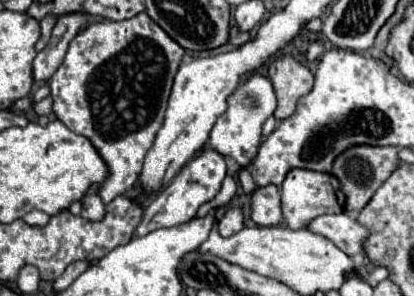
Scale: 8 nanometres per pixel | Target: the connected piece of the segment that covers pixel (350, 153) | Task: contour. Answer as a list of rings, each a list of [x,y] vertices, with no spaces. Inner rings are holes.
[[[351,146],[345,152],[341,152],[333,162],[333,174],[341,182],[341,190],[347,196],[347,210],[359,212],[373,196],[373,192],[389,178],[389,172],[397,168],[397,148],[395,146]]]

